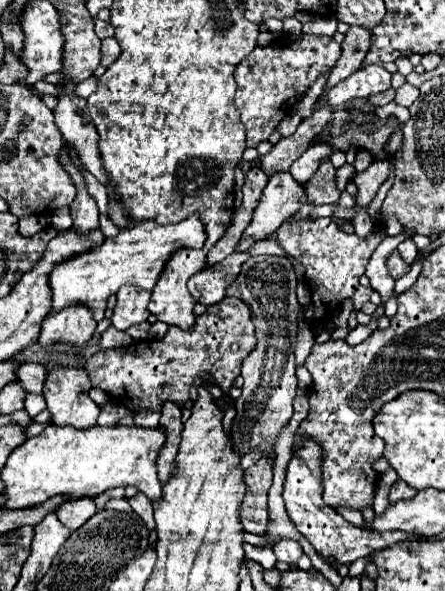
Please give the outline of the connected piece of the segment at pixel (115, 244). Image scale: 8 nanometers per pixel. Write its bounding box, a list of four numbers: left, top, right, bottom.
[49,215,205,321]

